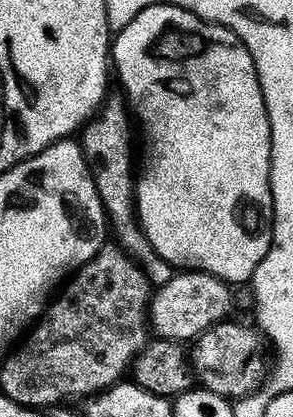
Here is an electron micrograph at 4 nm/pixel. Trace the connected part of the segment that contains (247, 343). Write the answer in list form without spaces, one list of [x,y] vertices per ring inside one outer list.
[[[233,322],[216,323],[191,343],[191,366],[196,382],[230,401],[253,394],[271,370],[271,347],[265,336],[256,326]]]

